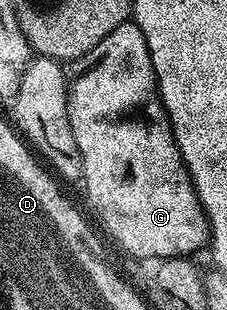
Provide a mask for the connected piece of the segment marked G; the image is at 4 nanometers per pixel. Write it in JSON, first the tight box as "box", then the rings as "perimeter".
{"box":[69,22,210,261],"perimeter":[[[126,22],[115,26],[99,46],[95,46],[90,52],[82,56],[79,61],[80,67],[85,67],[85,72],[81,72],[77,77],[72,77],[69,86],[69,121],[71,122],[71,134],[75,134],[75,146],[79,146],[81,155],[81,175],[85,192],[89,195],[89,204],[97,211],[100,227],[122,248],[125,252],[130,252],[133,256],[142,256],[145,260],[156,261],[158,258],[168,258],[171,256],[192,257],[192,252],[197,252],[201,247],[210,243],[209,220],[205,216],[203,206],[197,197],[195,186],[189,177],[187,166],[179,154],[179,146],[173,137],[173,131],[169,125],[169,119],[165,113],[164,106],[161,105],[157,95],[157,79],[155,70],[151,66],[151,54],[147,50],[147,38],[143,38],[143,30],[135,22]]]}

